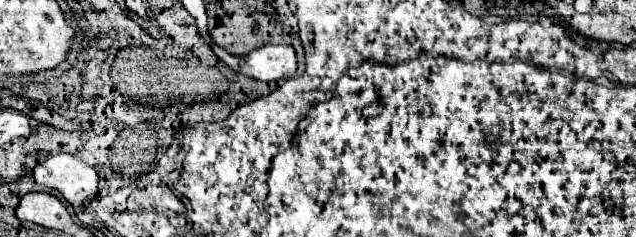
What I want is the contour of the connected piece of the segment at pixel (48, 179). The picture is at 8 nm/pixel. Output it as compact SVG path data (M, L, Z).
M60 153L48 157L34 169L34 181L38 185L56 189L68 203L76 207L96 195L98 175L78 157L70 153Z

